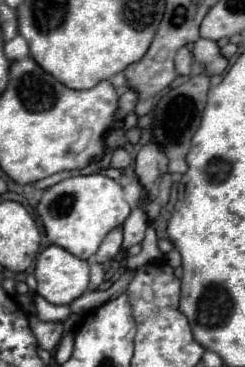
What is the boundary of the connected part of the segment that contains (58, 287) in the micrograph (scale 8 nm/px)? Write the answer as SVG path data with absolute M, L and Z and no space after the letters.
M50 245L40 253L40 257L36 261L34 275L36 275L36 281L38 281L36 293L40 297L44 297L46 301L50 301L54 305L70 305L74 299L78 299L88 289L90 263L74 257L72 253L68 253L66 249L58 247L58 245Z

